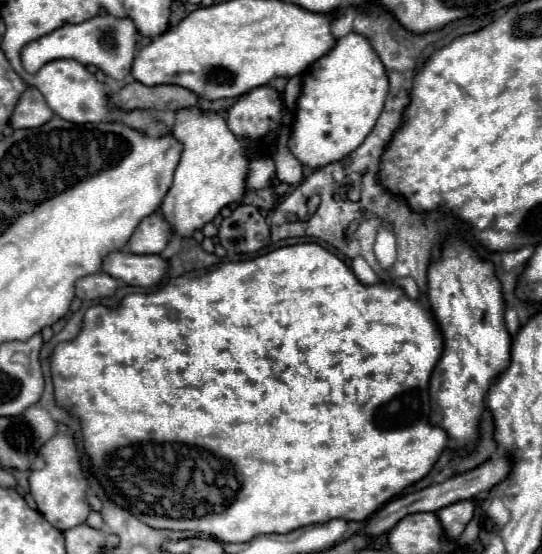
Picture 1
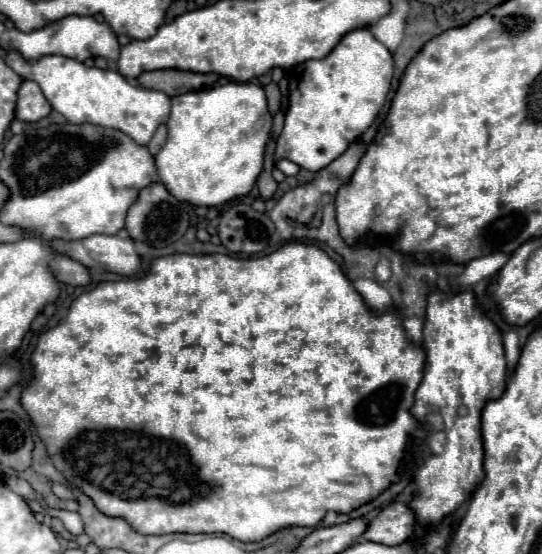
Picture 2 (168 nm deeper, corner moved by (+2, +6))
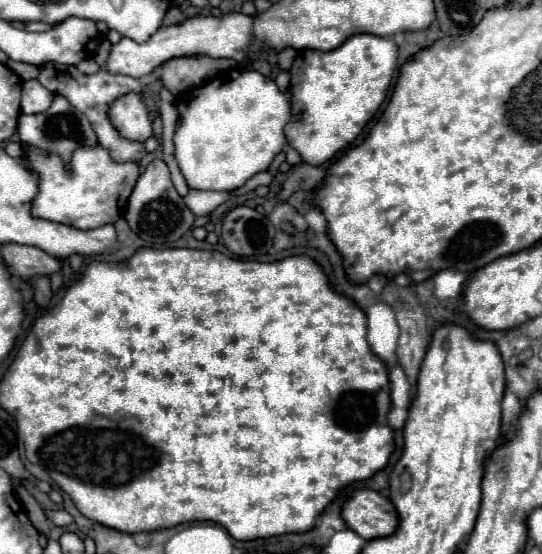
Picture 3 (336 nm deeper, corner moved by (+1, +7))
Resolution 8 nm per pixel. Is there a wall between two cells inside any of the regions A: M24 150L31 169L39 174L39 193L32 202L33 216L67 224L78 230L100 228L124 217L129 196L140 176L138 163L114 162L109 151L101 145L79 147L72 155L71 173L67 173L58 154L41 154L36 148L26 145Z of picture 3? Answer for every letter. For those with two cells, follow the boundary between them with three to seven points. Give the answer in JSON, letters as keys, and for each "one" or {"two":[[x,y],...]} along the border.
{"A":"one"}

